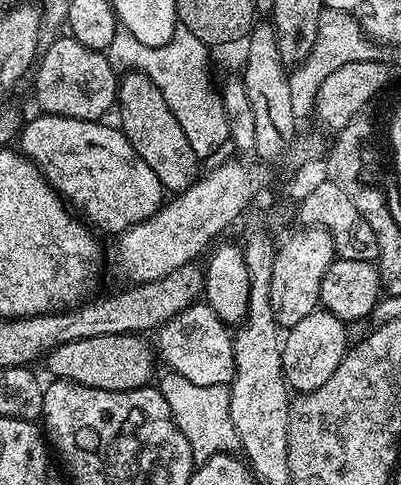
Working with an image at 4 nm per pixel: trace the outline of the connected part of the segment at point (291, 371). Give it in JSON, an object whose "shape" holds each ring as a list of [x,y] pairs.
{"shape":[[[318,310],[307,314],[303,322],[284,333],[281,353],[283,354],[283,370],[285,382],[294,393],[304,394],[319,390],[335,370],[339,370],[341,360],[345,357],[347,343],[345,344],[346,321],[335,318],[335,314]]]}

